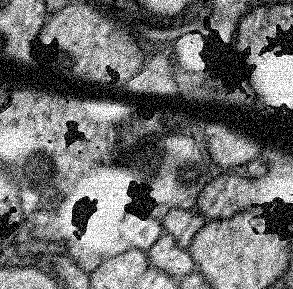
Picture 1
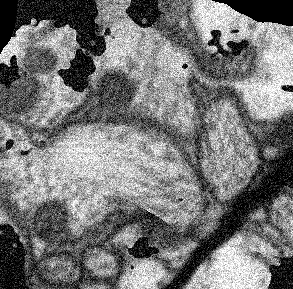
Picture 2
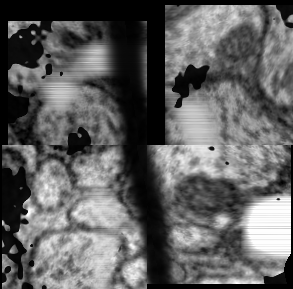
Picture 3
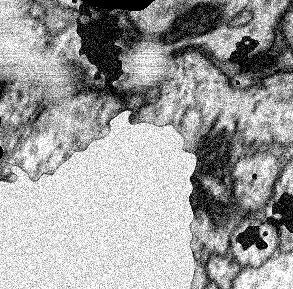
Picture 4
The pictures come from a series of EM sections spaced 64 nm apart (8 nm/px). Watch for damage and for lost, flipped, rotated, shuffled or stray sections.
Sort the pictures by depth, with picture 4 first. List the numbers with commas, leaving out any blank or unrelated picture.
4, 1, 2, 3

